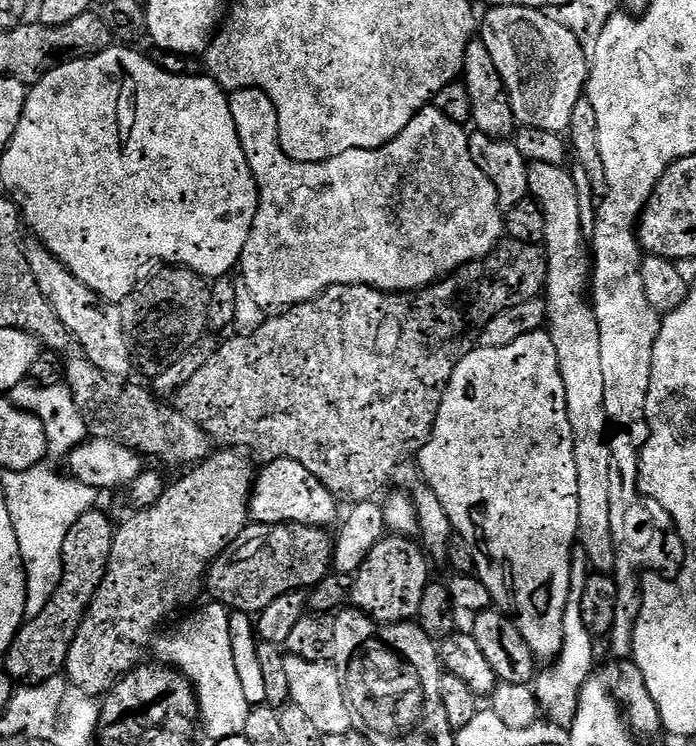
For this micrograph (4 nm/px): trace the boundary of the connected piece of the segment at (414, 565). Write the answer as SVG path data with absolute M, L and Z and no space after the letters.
M399 534L385 535L383 540L372 547L362 566L355 572L350 593L351 603L365 616L371 616L378 624L403 624L415 621L420 614L422 594L430 583L428 564L430 565L429 557L415 539Z

